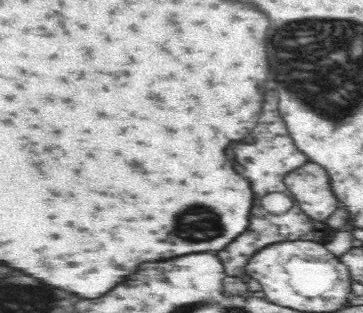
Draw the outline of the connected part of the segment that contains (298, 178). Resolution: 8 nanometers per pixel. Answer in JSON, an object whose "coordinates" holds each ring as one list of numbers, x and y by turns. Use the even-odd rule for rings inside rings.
{"coordinates":[[314,162,290,172,283,182,294,203,315,221,324,222,340,204,329,186,328,173]]}

